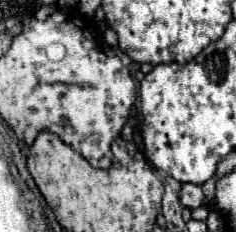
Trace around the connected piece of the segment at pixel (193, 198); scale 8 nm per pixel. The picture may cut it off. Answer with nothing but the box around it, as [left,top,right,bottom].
[181,184,205,210]

